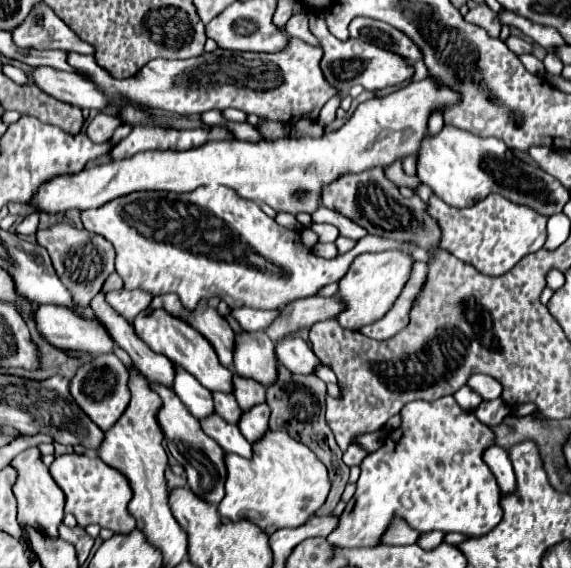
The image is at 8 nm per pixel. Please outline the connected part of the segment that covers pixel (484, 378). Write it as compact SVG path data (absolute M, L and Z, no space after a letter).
M472 375L468 379L468 387L472 387L482 399L490 401L490 399L498 399L502 395L502 383L490 375Z

